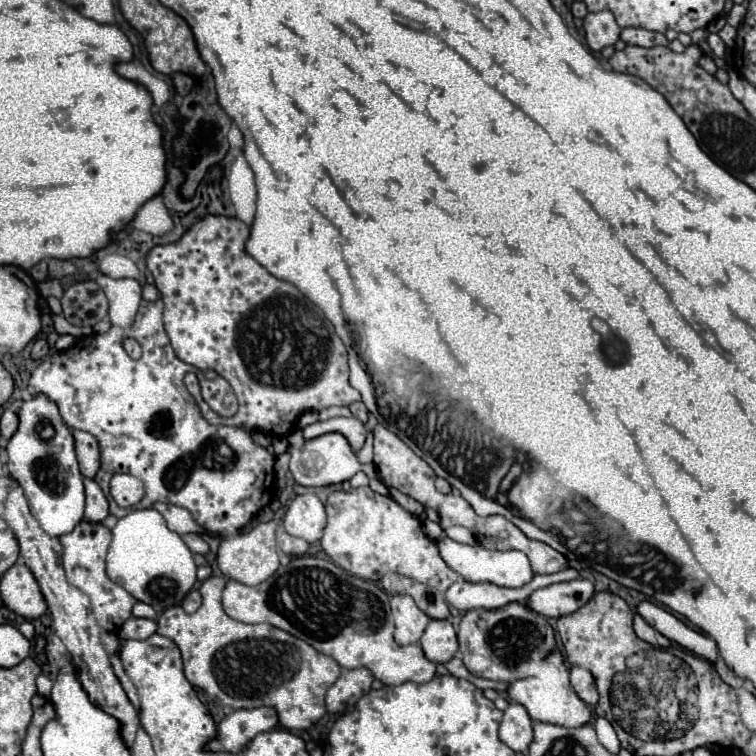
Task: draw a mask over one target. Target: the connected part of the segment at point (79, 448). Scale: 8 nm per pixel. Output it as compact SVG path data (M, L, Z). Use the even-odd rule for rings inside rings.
M74 431L76 439L76 457L80 463L80 471L84 477L94 477L100 469L100 447L96 443L96 437L86 431Z

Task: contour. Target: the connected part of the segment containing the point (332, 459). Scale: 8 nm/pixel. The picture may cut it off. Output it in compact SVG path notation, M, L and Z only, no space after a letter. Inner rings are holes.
M296 429L294 433L288 435L288 443L290 443L290 473L300 485L324 487L332 483L342 483L346 479L352 479L352 475L362 469L348 439L344 439L344 435L340 433L326 433L316 439L306 441L300 429Z

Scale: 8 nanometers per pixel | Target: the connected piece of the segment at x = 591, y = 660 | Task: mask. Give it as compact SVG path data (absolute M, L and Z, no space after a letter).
M594 593L592 599L580 607L580 611L572 613L572 615L564 615L558 619L558 635L564 643L568 661L572 665L584 667L588 669L598 685L598 693L600 693L600 701L596 703L596 713L598 717L608 719L610 723L616 723L612 719L612 711L610 711L610 685L612 685L612 677L620 671L624 671L624 661L626 657L645 651L652 646L644 641L640 641L636 637L634 629L632 629L632 609L628 607L628 603L612 593Z

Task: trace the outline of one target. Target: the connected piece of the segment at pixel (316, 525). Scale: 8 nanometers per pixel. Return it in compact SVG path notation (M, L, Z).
M314 493L296 495L284 515L284 529L308 543L322 539L322 529L326 525L324 503Z

